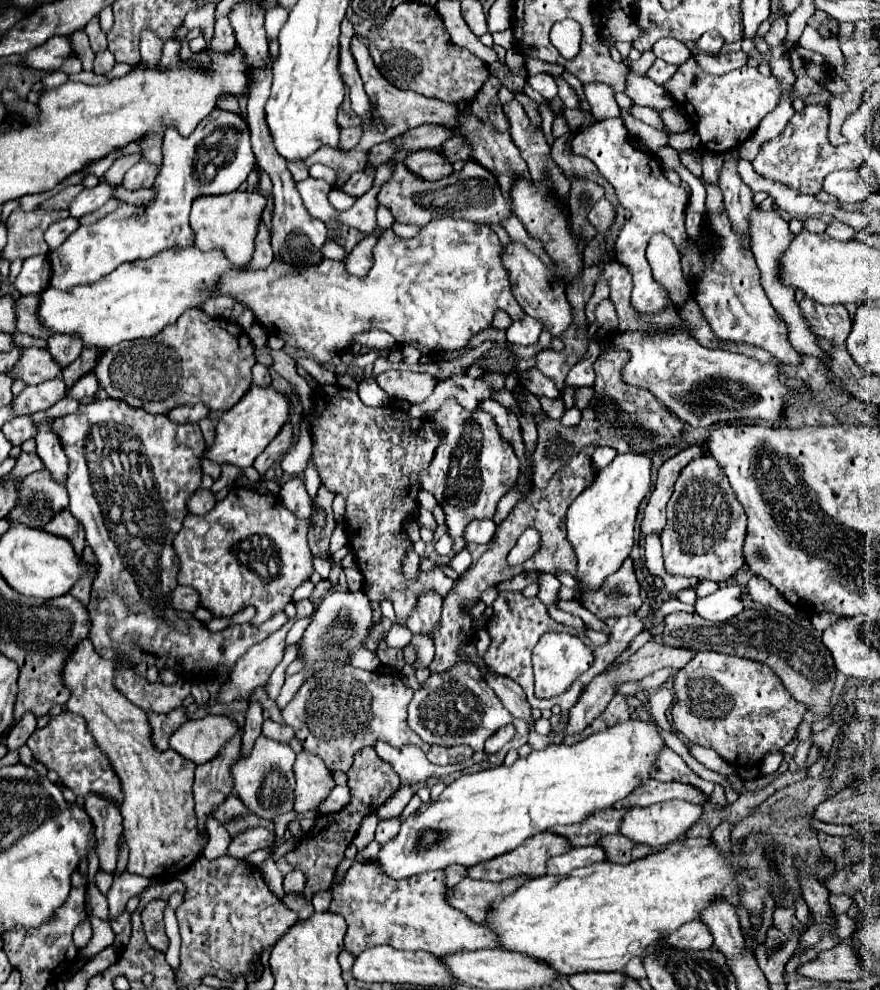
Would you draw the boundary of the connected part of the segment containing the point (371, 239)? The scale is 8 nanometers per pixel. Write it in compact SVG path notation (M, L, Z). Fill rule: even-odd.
M370 234L368 238L364 238L362 242L358 242L354 246L354 250L348 254L346 258L346 270L354 276L366 276L366 272L370 270L372 264L372 248L376 244L376 236Z

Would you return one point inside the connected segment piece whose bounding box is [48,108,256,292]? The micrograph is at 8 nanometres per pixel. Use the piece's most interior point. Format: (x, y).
(215, 159)

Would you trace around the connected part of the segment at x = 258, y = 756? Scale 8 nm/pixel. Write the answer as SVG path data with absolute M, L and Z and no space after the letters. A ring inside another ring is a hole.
M260 736L256 740L250 756L240 758L232 766L234 790L250 812L272 822L280 814L294 810L294 786L296 786L294 760L296 760L296 754L288 744L280 744L276 740Z

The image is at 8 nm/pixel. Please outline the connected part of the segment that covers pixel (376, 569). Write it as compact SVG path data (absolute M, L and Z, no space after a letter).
M318 386L312 394L312 400L318 410L318 418L312 426L312 458L320 472L322 484L330 492L340 494L346 500L346 534L348 544L352 546L352 552L356 556L358 568L364 574L364 592L370 602L390 600L396 610L396 622L400 626L406 626L406 620L416 610L418 596L426 592L446 596L454 584L454 580L448 578L442 570L432 570L432 576L428 572L418 572L414 580L408 580L402 572L406 552L412 548L412 542L406 534L406 524L418 510L418 476L424 474L430 466L438 442L444 434L434 428L434 422L430 418L412 418L408 412L398 410L394 406L366 406L358 398L358 394L348 388Z

